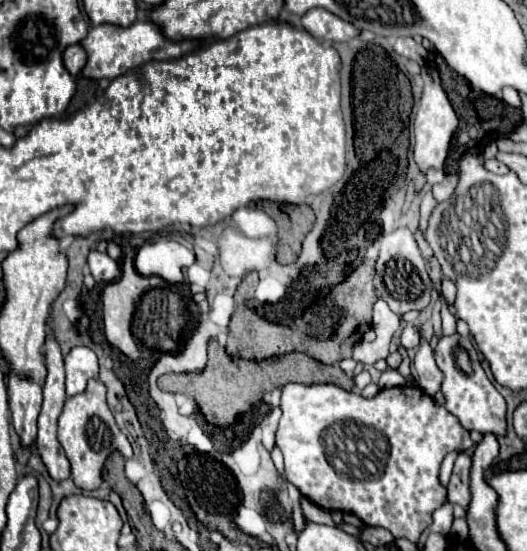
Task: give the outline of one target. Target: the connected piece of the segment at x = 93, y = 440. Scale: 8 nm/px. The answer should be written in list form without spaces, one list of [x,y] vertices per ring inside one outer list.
[[[93,378],[89,380],[85,392],[65,400],[63,412],[59,416],[59,442],[65,448],[65,454],[71,462],[71,478],[75,486],[79,486],[85,492],[97,490],[101,486],[101,470],[111,452],[119,450],[127,458],[133,456],[127,436],[115,424],[105,394],[107,394],[107,386],[99,378]]]

